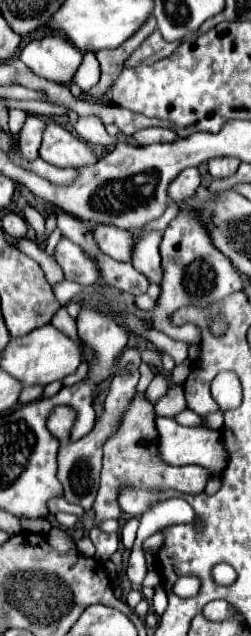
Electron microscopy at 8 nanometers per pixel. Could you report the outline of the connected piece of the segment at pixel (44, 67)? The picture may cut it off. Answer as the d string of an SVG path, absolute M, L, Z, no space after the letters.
M51 34L29 40L19 52L19 60L27 64L39 78L63 84L73 78L83 54L65 36Z

